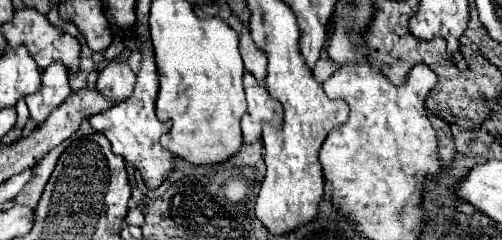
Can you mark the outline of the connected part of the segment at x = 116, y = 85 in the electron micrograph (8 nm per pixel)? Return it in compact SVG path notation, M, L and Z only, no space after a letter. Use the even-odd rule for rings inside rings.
M111 60L97 78L97 90L111 98L113 102L121 102L129 98L135 82L135 72L129 68L129 64L123 64L121 60Z

